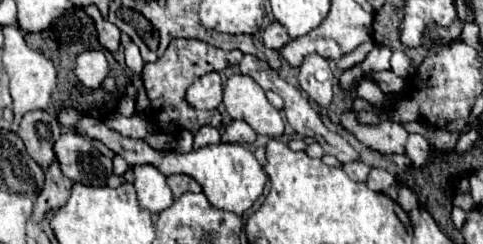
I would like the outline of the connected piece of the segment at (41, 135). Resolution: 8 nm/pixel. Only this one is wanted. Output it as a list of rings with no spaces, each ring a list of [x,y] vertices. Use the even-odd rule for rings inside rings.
[[[45,110],[27,112],[17,134],[23,138],[27,152],[37,160],[37,164],[41,164],[41,168],[47,168],[47,164],[55,160],[53,142],[61,136],[61,124],[53,114]]]

